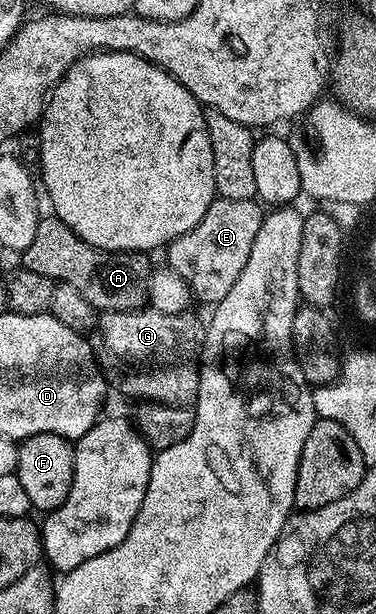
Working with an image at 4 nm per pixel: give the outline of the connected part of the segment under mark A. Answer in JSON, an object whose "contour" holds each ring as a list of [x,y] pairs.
{"contour":[[[54,215],[41,216],[37,231],[30,245],[22,252],[23,268],[43,277],[50,277],[57,283],[70,283],[78,290],[78,295],[86,299],[98,311],[130,311],[141,308],[148,296],[146,274],[149,272],[147,256],[139,252],[108,253],[105,249],[95,249],[86,243],[66,223]]]}

